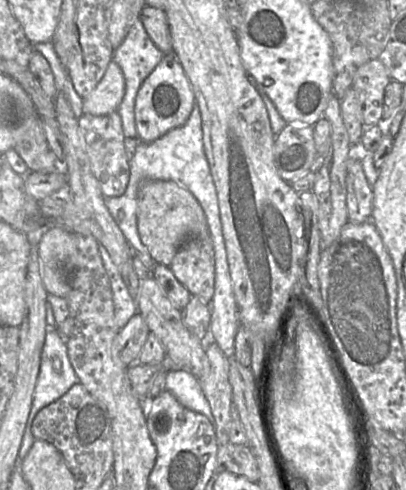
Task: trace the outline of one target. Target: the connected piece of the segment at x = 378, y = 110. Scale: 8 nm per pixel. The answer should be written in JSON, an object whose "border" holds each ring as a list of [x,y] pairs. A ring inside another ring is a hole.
{"border":[[[378,58],[364,63],[356,71],[351,87],[360,101],[365,126],[377,125],[382,118],[385,88],[390,81],[386,67]]]}

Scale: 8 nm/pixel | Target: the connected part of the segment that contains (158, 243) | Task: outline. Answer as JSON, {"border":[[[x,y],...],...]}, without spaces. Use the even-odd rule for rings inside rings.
{"border":[[[142,180],[138,185],[137,201],[137,229],[141,242],[159,264],[169,266],[183,243],[209,234],[207,219],[198,200],[187,188],[176,182]]]}

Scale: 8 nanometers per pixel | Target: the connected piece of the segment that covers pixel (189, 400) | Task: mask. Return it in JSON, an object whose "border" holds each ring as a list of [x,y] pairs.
{"border":[[[185,369],[171,370],[166,373],[165,388],[183,407],[205,415],[214,425],[210,405],[193,374]]]}

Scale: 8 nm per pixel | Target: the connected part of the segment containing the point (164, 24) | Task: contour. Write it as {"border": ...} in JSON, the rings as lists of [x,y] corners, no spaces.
{"border":[[[145,6],[139,19],[152,42],[165,54],[173,54],[169,23],[164,9]]]}

